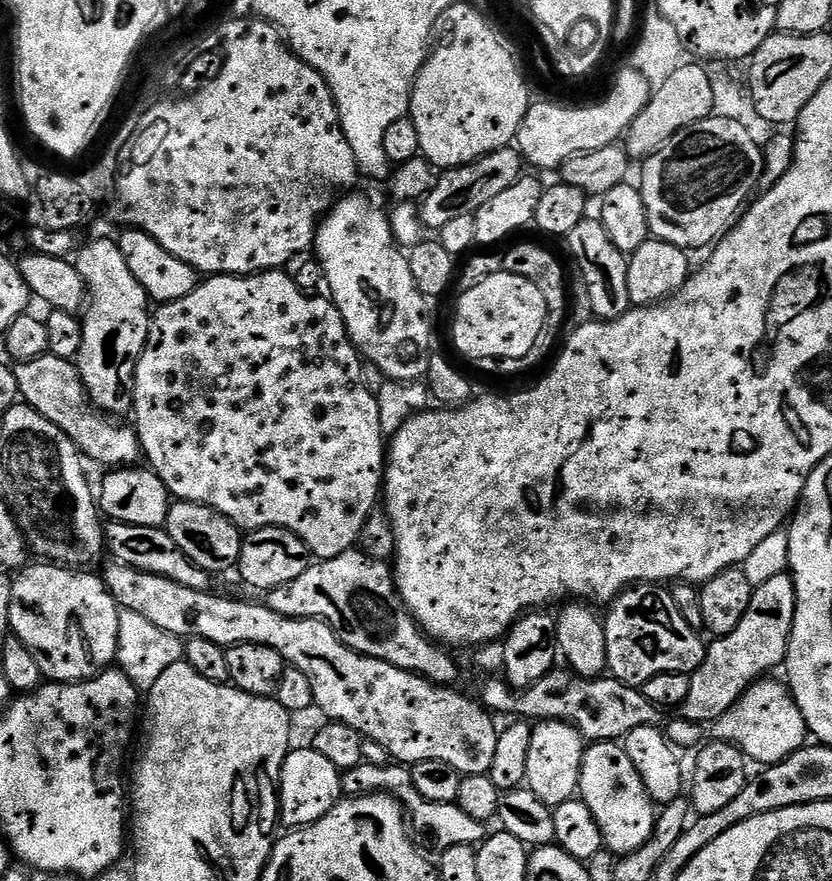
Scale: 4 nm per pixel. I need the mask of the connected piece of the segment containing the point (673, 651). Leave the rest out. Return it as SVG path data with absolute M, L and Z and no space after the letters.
M634 584L631 588L625 588L611 604L607 605L605 612L608 613L603 613L602 619L606 630L606 658L608 659L608 672L611 679L621 680L623 684L628 684L631 688L643 689L644 684L650 682L650 678L658 678L658 674L674 674L675 672L691 674L704 661L706 640L700 637L701 633L697 629L690 626L690 622L686 622L686 618L682 618L682 614L678 614L678 606L674 604L674 598L667 587L658 584Z

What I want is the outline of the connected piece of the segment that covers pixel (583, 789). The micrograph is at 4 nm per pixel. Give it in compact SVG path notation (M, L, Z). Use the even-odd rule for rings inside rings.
M592 742L585 747L582 766L580 767L580 787L578 789L579 799L590 806L590 814L594 814L594 822L602 830L605 849L616 856L630 854L644 845L646 839L646 824L644 828L644 803L649 803L646 786L643 785L642 778L639 777L636 769L635 759L621 745L616 742Z

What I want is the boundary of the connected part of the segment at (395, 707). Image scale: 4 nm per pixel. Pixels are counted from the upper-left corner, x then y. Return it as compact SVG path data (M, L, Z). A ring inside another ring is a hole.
M109 563L109 568L102 572L104 584L108 592L115 598L123 611L142 614L146 622L154 622L158 630L166 630L172 636L214 642L225 650L235 644L253 644L254 646L270 646L278 650L284 663L302 671L310 682L313 691L313 705L325 712L329 721L337 720L346 726L354 726L365 741L381 744L389 752L393 761L404 766L418 762L433 760L446 762L446 766L454 766L461 777L487 776L494 761L494 752L498 747L498 727L493 713L483 704L463 696L460 692L452 692L451 687L441 686L424 679L414 672L407 672L390 662L382 662L373 656L364 656L350 646L346 646L334 634L334 630L321 620L299 620L278 614L278 610L270 610L267 603L251 604L248 600L235 600L232 596L215 596L215 591L190 590L190 586L182 586L178 582L170 582L170 578L162 578L158 574L143 572L132 568L129 564Z

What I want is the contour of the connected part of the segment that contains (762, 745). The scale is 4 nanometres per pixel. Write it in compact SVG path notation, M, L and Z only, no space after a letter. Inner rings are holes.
M761 678L751 684L742 695L740 701L726 714L713 721L711 736L715 741L735 744L749 761L757 760L760 766L777 764L805 747L810 733L802 718L802 710L798 710L796 700L788 690L787 683L780 684L773 678Z

